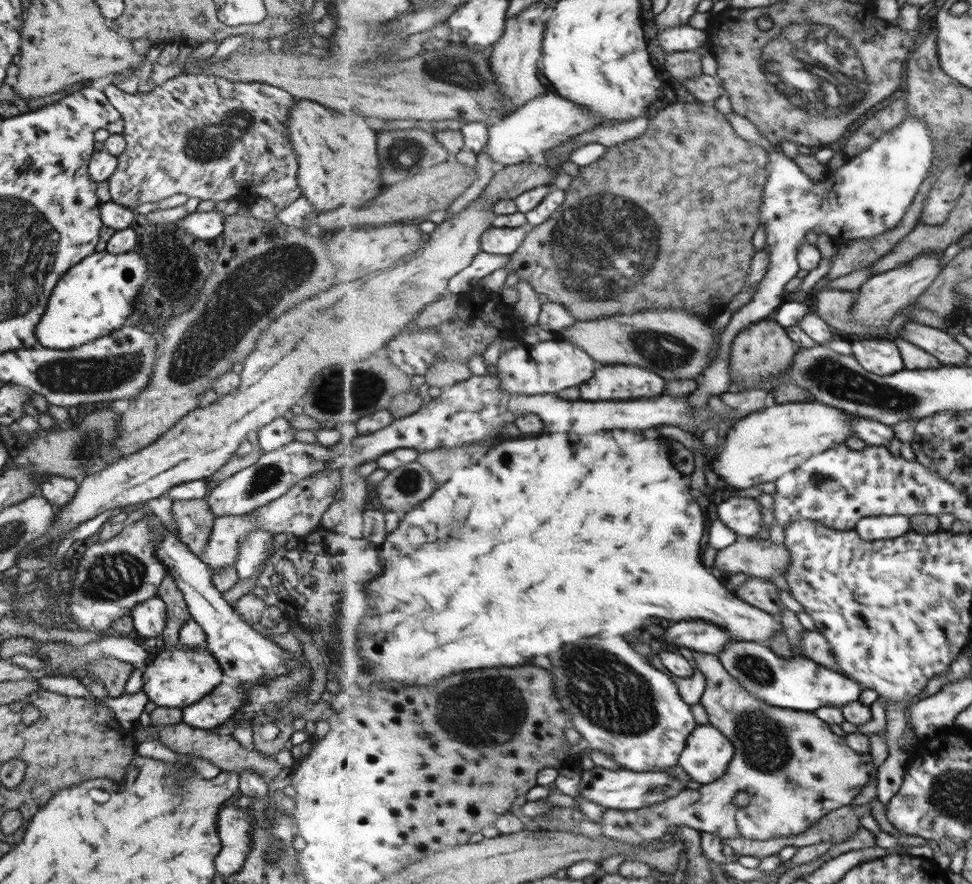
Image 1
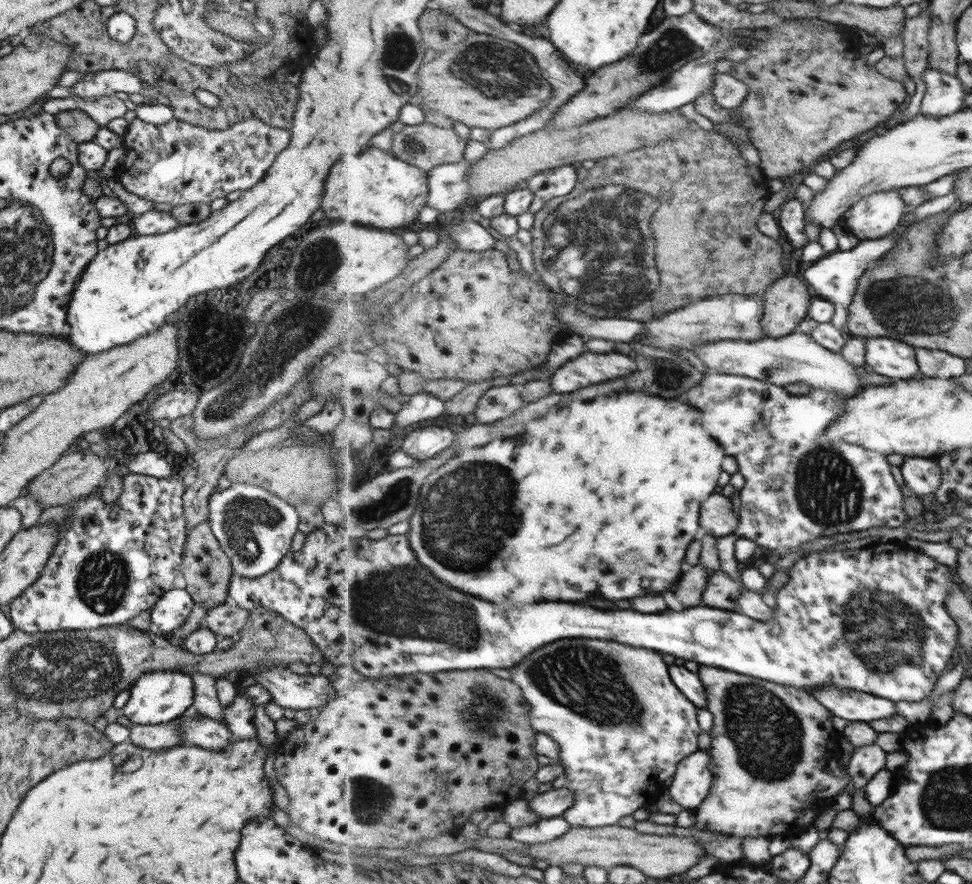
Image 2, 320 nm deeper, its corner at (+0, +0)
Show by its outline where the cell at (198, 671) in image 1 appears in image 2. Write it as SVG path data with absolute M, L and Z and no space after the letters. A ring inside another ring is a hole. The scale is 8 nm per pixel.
M177 670L151 671L143 673L128 688L126 703L119 709L120 714L128 718L133 725L161 724L176 720L187 713L193 700L193 683L189 674Z

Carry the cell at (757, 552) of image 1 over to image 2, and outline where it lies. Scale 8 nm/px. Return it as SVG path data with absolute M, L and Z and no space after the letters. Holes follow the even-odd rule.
M698 564L687 567L673 592L679 603L687 608L705 607L704 590L712 574L713 571Z

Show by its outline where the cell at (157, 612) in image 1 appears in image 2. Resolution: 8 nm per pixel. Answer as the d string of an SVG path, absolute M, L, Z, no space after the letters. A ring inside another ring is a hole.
M171 588L149 609L152 630L158 634L176 633L189 616L193 600L185 589Z

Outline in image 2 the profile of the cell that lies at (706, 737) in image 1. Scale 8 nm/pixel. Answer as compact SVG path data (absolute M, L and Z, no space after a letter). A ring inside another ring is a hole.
M699 750L683 759L678 766L678 772L672 778L672 784L667 789L672 800L688 812L694 812L708 798L714 784L714 770L710 750Z

